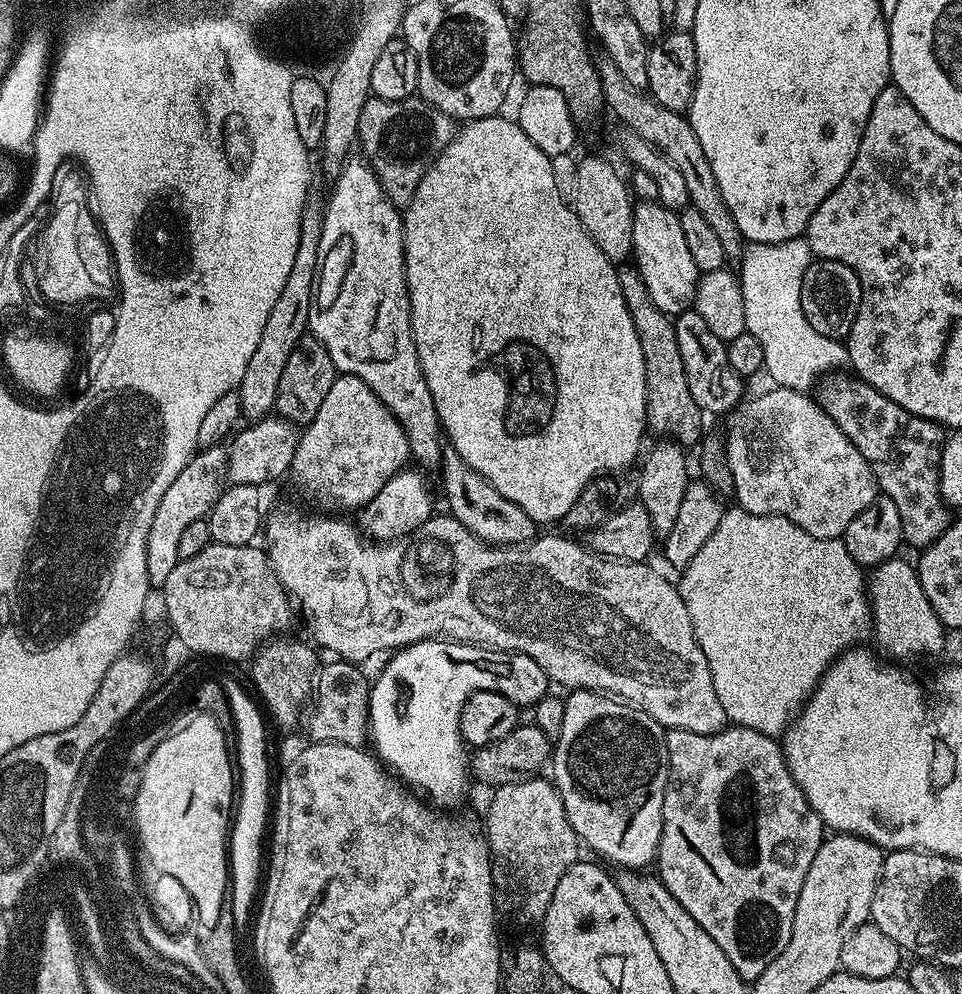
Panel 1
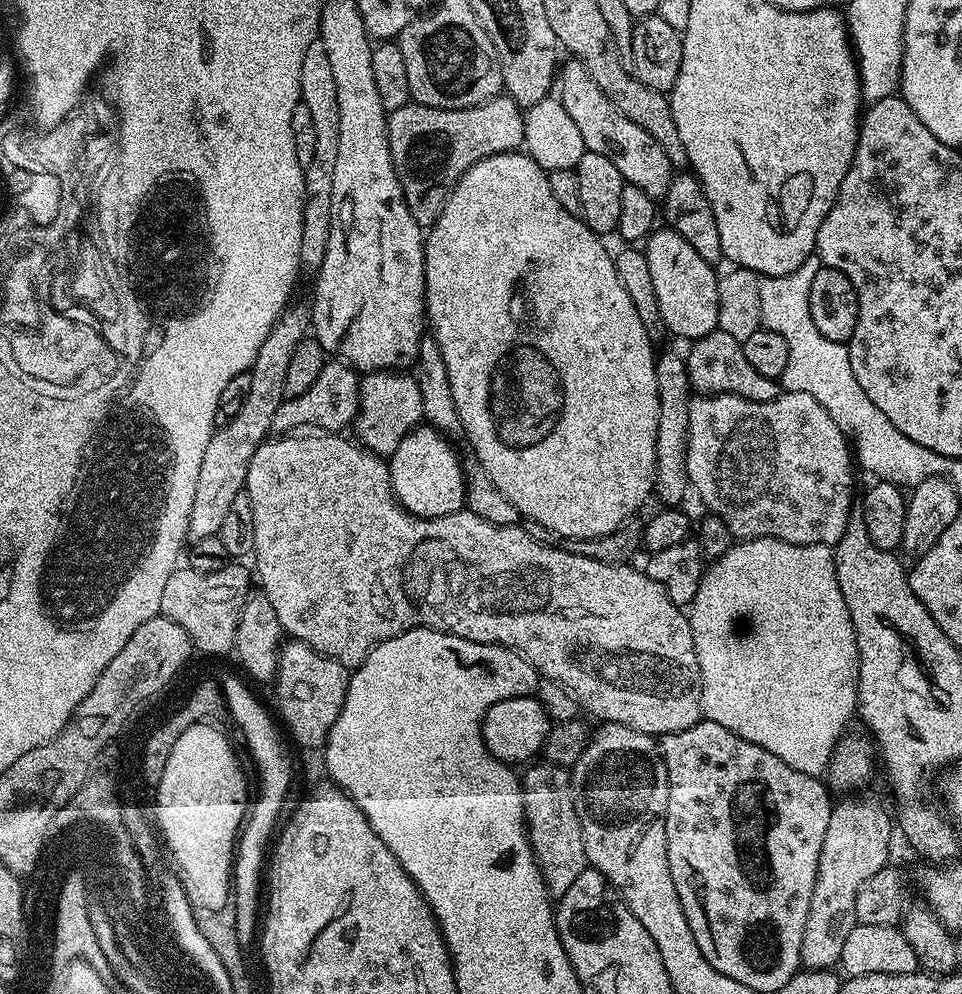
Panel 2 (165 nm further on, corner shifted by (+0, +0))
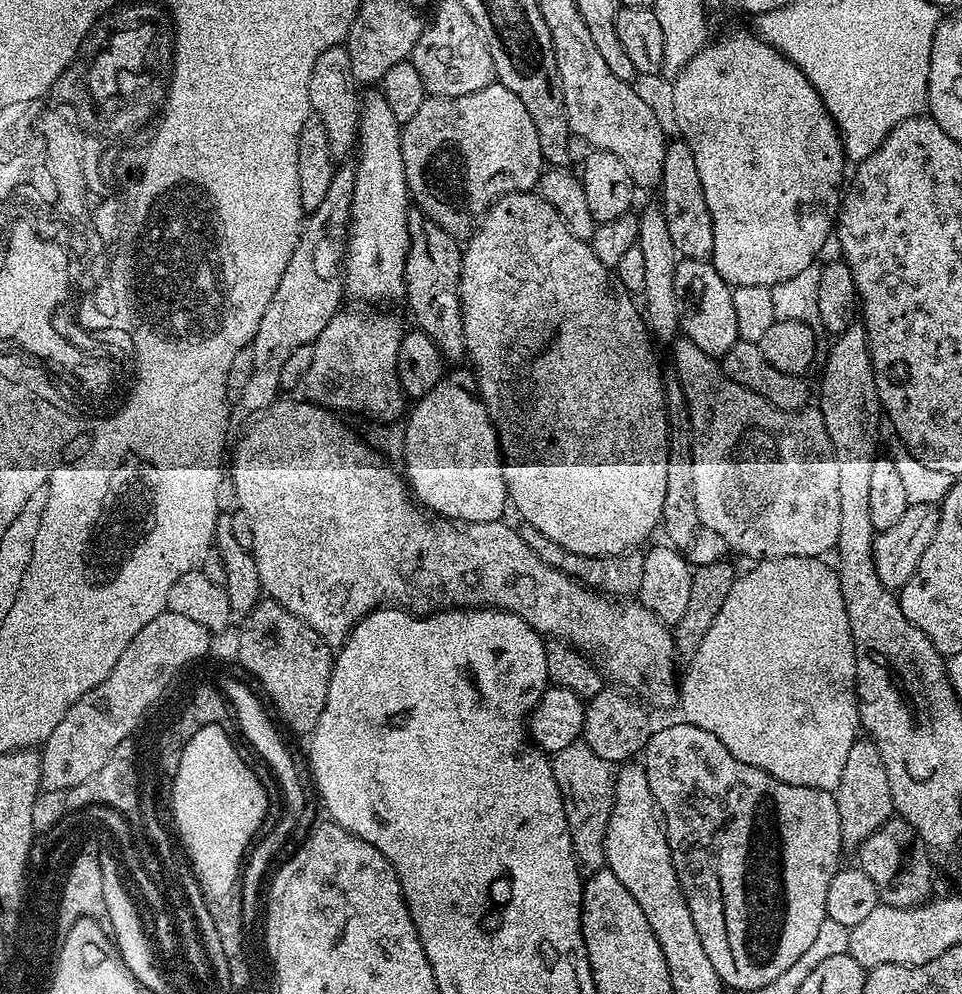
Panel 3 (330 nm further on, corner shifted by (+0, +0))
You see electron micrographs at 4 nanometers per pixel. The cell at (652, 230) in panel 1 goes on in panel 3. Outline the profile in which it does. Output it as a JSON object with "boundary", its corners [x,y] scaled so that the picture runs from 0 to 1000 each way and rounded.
{"boundary":[[[708,261],[701,272],[701,301],[705,304],[705,324],[710,341],[721,344],[726,352],[741,360],[752,360],[755,352],[769,341],[761,290],[739,264]]]}

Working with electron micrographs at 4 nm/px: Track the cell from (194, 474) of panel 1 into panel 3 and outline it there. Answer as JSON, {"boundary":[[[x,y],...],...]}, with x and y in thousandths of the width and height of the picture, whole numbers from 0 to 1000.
{"boundary":[[[362,163],[354,164],[345,174],[345,182],[331,211],[317,216],[306,256],[301,256],[301,264],[297,267],[297,276],[293,276],[289,292],[285,292],[285,300],[281,300],[281,308],[277,308],[277,316],[272,316],[272,324],[268,324],[268,332],[262,341],[264,372],[260,372],[260,381],[244,403],[244,418],[246,414],[249,419],[262,421],[280,410],[292,397],[290,380],[297,360],[310,348],[318,348],[328,342],[331,336],[339,332],[339,324],[353,313],[353,300],[360,296],[358,260],[369,178],[369,168]]]}

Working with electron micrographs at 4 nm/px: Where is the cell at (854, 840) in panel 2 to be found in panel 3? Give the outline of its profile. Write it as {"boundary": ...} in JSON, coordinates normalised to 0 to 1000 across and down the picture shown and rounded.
{"boundary":[[[891,742],[888,751],[884,751],[884,759],[879,763],[879,771],[875,775],[873,789],[867,794],[871,807],[871,827],[875,831],[875,847],[877,853],[890,855],[898,845],[909,839],[922,825],[928,824],[929,814],[925,803],[925,787],[921,783],[921,771],[917,771],[917,759],[913,759],[913,751],[901,742]]]}

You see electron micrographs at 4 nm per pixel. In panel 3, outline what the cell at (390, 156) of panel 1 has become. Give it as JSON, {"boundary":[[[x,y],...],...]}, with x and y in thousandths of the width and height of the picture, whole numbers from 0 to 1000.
{"boundary":[[[519,82],[507,85],[493,95],[479,97],[445,97],[435,115],[416,130],[418,167],[427,204],[446,217],[464,235],[475,239],[492,232],[497,218],[508,206],[531,193],[551,193],[561,184],[561,175],[568,168],[563,147],[559,147],[559,131],[543,107],[538,95],[526,91]]]}

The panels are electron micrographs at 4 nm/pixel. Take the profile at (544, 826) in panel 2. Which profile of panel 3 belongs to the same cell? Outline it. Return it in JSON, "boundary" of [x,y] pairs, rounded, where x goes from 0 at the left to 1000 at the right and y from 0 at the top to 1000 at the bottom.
{"boundary":[[[600,746],[580,755],[573,762],[576,775],[576,787],[584,799],[584,807],[590,824],[590,838],[595,841],[595,850],[599,856],[599,868],[611,879],[629,872],[628,848],[630,831],[636,818],[636,804],[640,790],[640,777],[637,766],[622,763],[613,751]]]}

